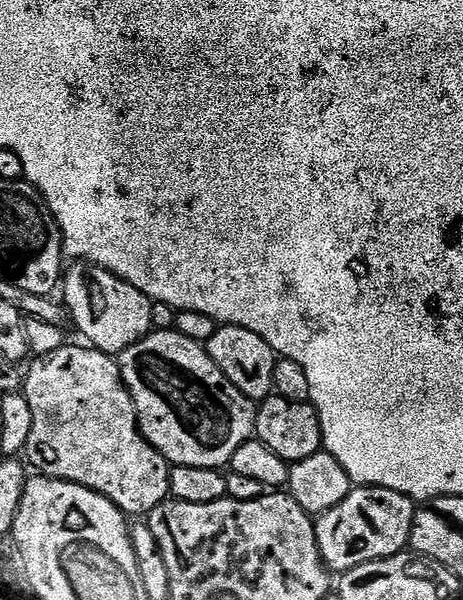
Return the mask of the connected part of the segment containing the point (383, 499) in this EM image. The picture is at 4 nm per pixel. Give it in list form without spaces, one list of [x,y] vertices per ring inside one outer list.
[[[378,486],[356,487],[343,504],[335,504],[331,512],[316,515],[315,536],[326,566],[330,571],[344,572],[402,553],[409,545],[416,511],[413,499],[403,492]]]

